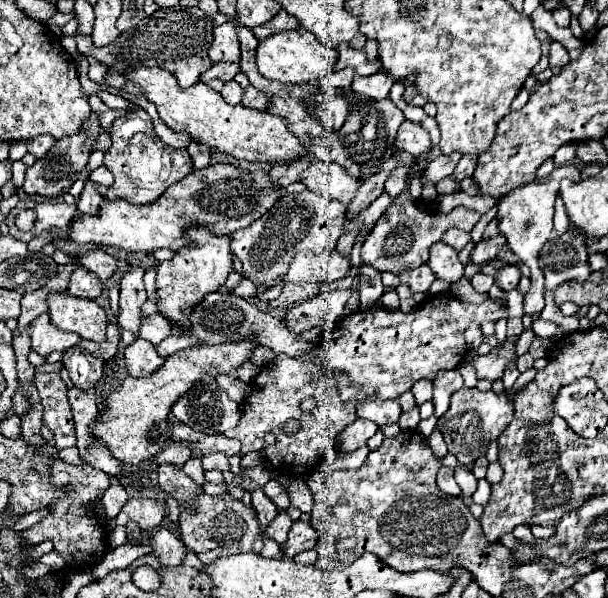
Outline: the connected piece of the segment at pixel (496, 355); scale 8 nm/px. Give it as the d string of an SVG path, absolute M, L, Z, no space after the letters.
M507 340L501 348L493 348L493 352L487 354L487 356L473 354L473 366L475 366L477 378L479 380L489 380L489 382L499 380L505 372L505 366L513 360L517 360L513 340Z

